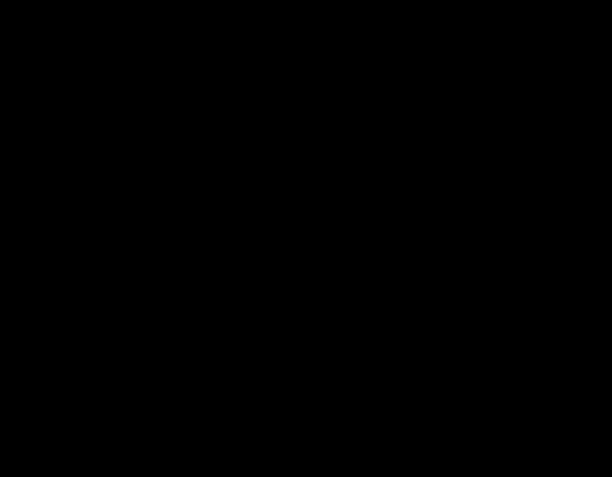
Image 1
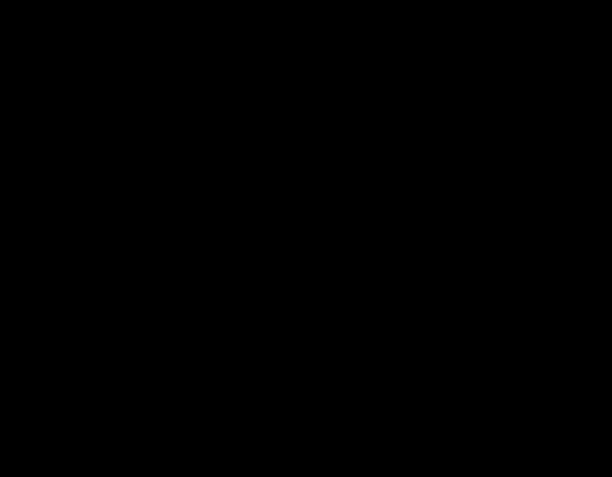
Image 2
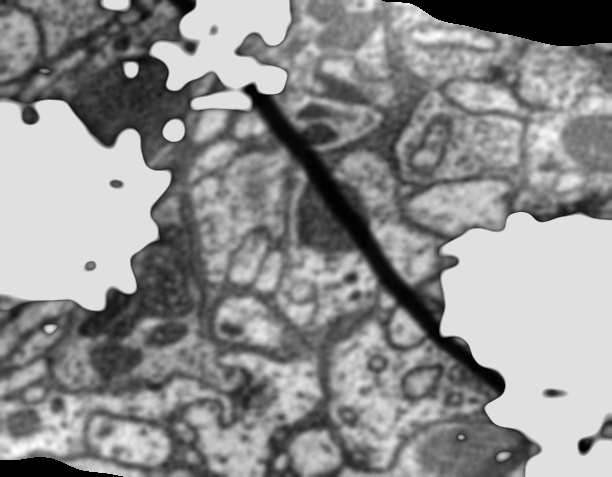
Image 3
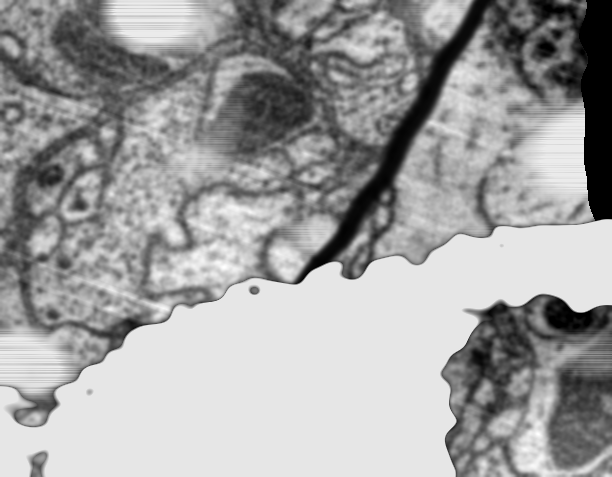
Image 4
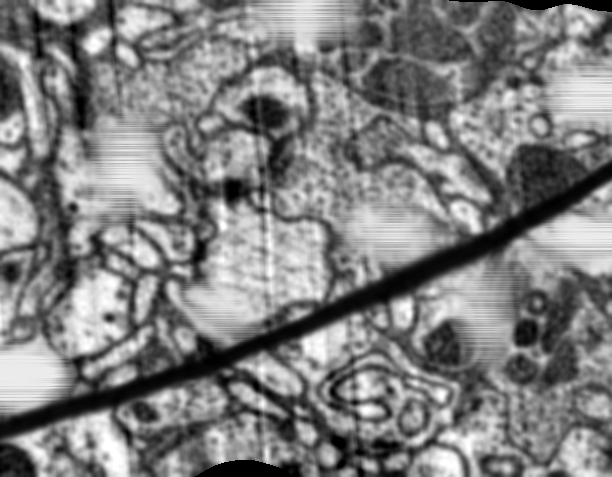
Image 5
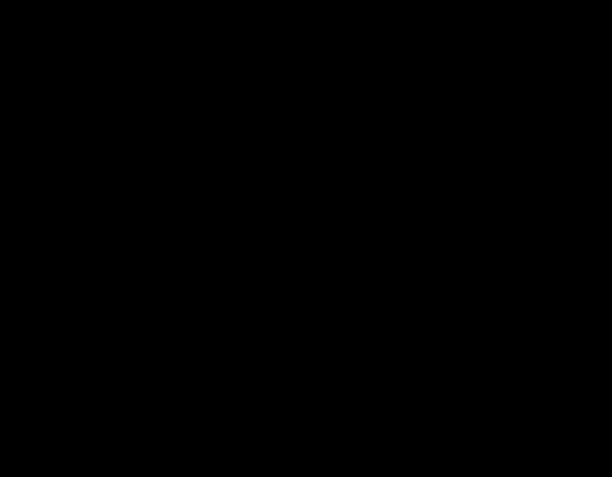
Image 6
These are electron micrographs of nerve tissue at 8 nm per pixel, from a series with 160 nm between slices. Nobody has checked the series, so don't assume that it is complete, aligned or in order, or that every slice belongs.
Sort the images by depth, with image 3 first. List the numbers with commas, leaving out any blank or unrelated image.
3, 5, 4

